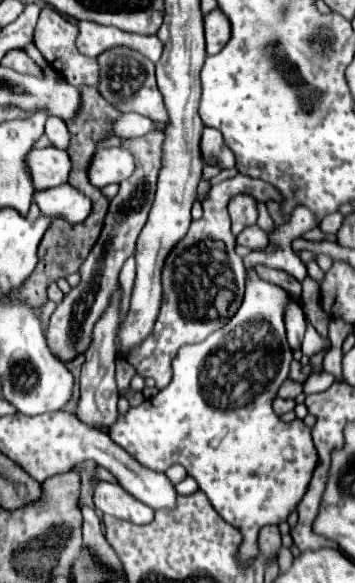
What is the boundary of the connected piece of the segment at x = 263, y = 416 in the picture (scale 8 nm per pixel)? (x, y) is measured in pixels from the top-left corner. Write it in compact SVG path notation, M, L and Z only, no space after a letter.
M248 268L248 272L250 272L250 280L248 280L248 284L246 284L246 296L244 296L244 302L242 302L240 310L234 314L234 318L232 318L224 328L220 328L218 332L214 332L212 336L208 336L204 342L200 342L200 344L190 344L190 346L186 346L186 348L180 348L178 356L176 356L174 362L172 362L172 368L174 368L172 382L170 382L164 390L160 390L154 398L146 400L142 406L130 408L124 416L118 416L118 422L116 422L114 426L110 426L110 438L112 438L116 444L120 444L126 452L130 452L130 456L134 456L140 464L144 464L144 466L148 466L148 468L160 468L160 472L166 470L166 468L172 466L172 464L184 464L186 472L198 482L200 490L208 496L208 500L212 502L214 510L216 510L224 520L228 520L230 524L234 524L234 526L242 532L244 540L242 540L242 544L240 544L240 548L238 548L238 562L244 564L244 566L260 554L260 548L258 548L258 530L260 530L262 526L266 526L266 524L280 524L280 522L288 520L290 512L296 510L296 506L298 506L298 502L302 500L302 496L304 496L304 492L306 492L306 486L308 486L308 482L310 482L310 478L312 478L312 472L314 472L314 468L316 468L316 462L318 462L318 454L314 452L314 444L312 444L312 438L310 438L310 428L308 428L302 420L298 420L298 418L286 424L286 422L282 422L282 420L274 414L274 410L272 410L272 400L276 398L276 392L278 392L280 384L288 378L288 370L290 370L290 362L292 362L292 350L290 350L290 346L288 346L288 342L286 342L284 320L282 320L284 306L290 302L290 298L288 298L288 294L286 294L284 290L280 290L278 286L260 280L260 278L256 276L254 268Z

